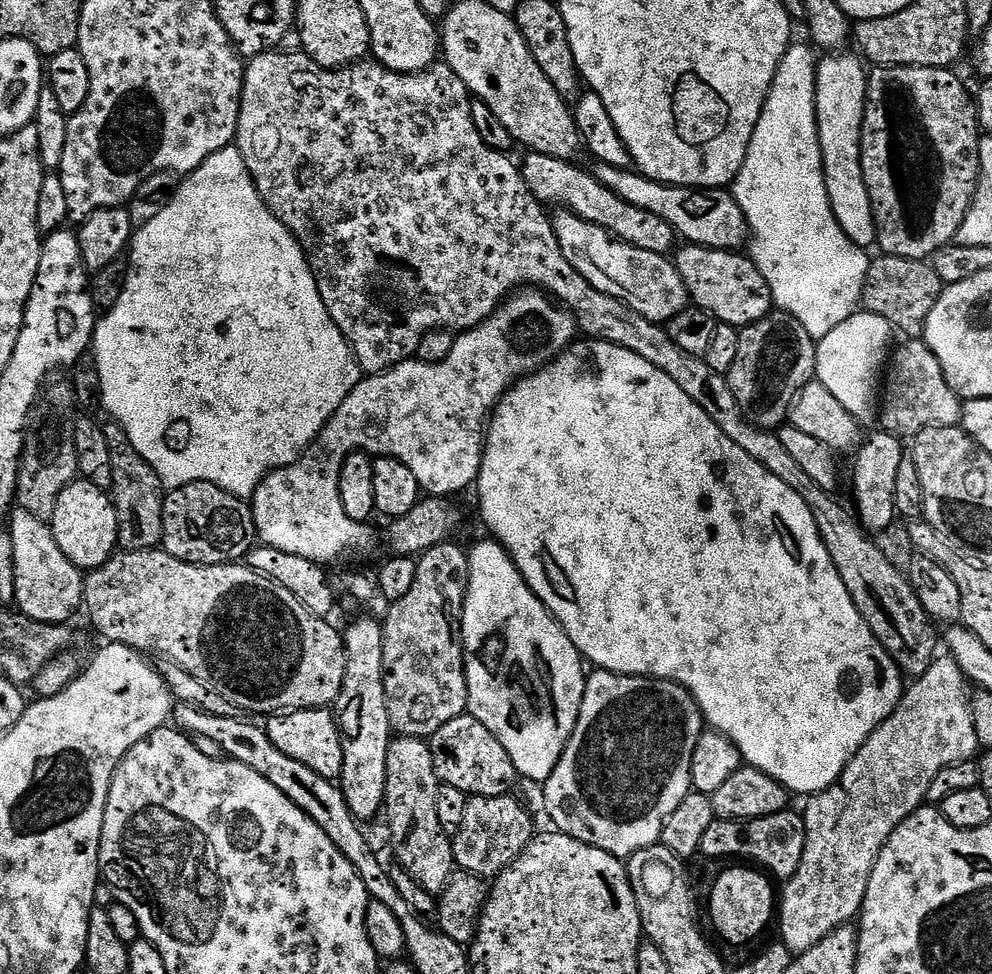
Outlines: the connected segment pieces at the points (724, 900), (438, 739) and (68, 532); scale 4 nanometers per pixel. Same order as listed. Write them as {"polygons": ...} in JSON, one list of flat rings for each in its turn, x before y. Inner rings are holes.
{"polygons":[[[736,866,728,868,712,884,712,897,708,900,708,908,712,911,712,924,716,932,728,944,748,944,756,940,768,928,768,923,773,923,774,913,778,908,777,893,772,893,773,881,763,871,752,866]],[[467,714,454,718,430,737,430,747,441,784,454,786,467,797,506,796,517,787,516,767,510,762,510,754,506,754,506,746,478,718]],[[83,478,73,480,66,490,62,490,62,494,58,494,58,506,54,506,50,527,62,554,66,554,72,565,81,570,100,568,111,560,117,551,116,539,119,541,122,536,122,525,113,497,105,489]]]}

